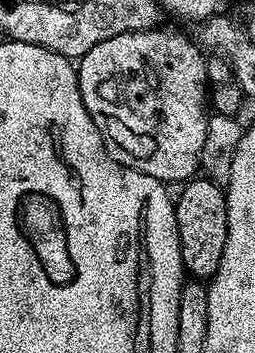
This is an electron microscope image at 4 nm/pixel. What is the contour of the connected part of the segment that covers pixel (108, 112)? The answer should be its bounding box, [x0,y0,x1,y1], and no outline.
[77,30,209,185]

